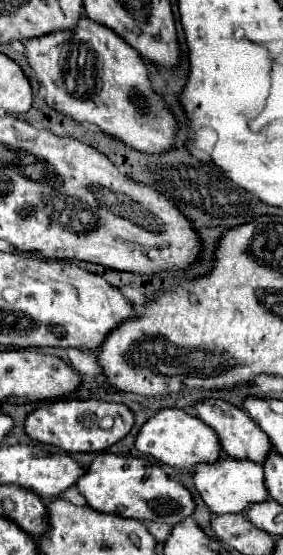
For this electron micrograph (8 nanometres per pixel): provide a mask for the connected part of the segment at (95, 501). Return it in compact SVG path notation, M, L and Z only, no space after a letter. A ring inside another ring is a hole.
M98 453L98 457L88 465L84 477L80 477L80 481L76 483L76 487L92 509L114 513L120 517L176 525L178 521L190 517L190 513L194 511L190 491L178 481L170 479L160 469L160 465L150 465L143 458ZM148 501L152 501L154 505L150 507Z

